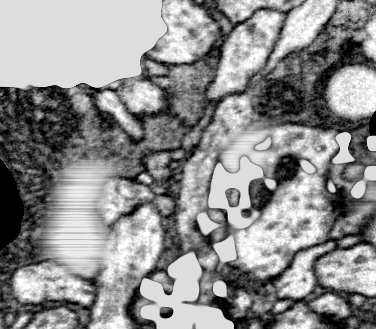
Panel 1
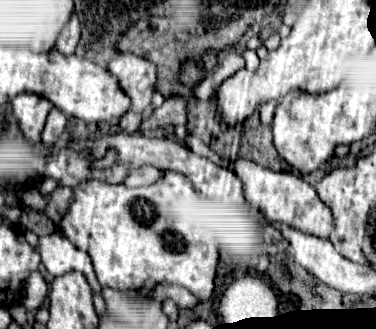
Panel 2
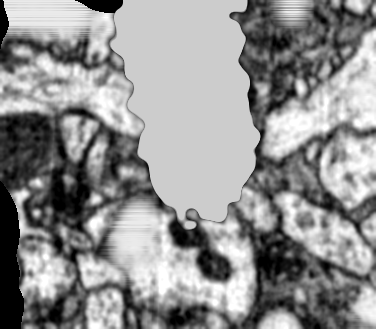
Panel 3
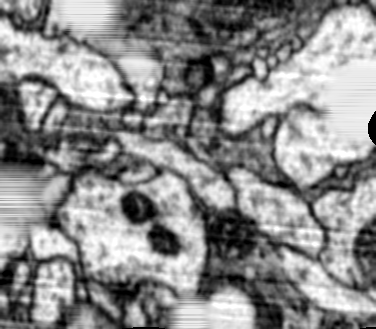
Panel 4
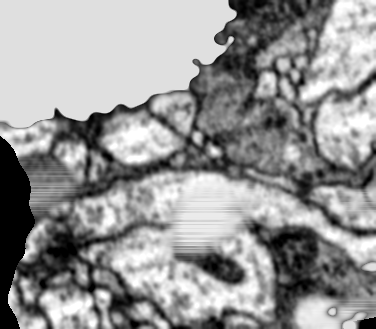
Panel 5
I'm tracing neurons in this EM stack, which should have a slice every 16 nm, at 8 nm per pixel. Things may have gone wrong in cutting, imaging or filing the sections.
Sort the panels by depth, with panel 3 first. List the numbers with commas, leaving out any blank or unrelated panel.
3, 4, 2, 1, 5

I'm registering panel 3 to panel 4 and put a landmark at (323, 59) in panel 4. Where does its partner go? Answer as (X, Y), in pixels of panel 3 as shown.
(364, 78)

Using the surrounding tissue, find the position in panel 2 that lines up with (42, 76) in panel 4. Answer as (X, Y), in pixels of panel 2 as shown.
(34, 91)

